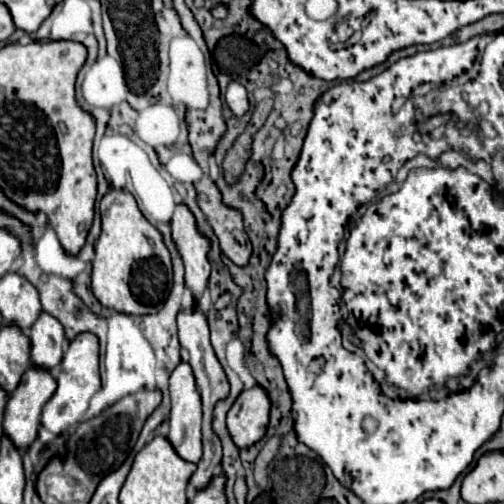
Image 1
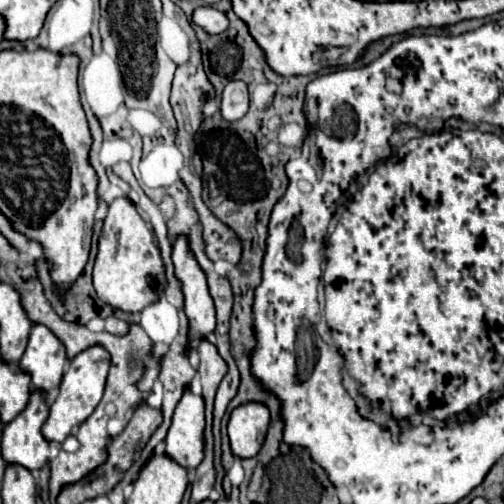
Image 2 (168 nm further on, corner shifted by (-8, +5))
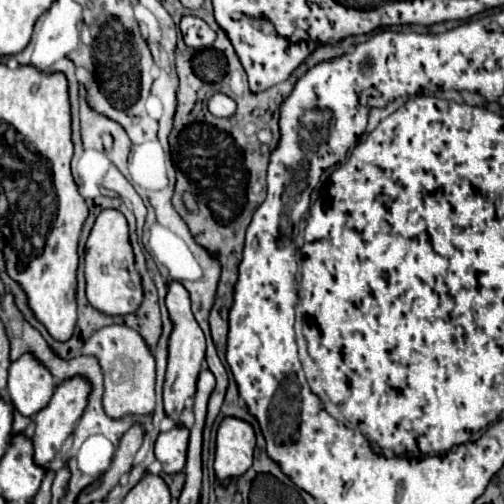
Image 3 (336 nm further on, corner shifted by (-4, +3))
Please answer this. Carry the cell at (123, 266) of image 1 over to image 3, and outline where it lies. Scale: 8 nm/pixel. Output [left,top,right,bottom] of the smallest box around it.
[84,209,144,315]

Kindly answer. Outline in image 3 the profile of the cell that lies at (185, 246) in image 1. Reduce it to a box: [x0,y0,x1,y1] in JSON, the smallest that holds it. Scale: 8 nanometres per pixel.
[164,281,206,425]

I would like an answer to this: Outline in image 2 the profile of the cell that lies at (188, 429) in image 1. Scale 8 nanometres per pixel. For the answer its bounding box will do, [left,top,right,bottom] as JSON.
[166,387,204,475]

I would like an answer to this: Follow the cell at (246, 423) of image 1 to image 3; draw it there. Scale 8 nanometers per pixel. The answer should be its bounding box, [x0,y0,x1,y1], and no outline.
[214,417,256,485]

